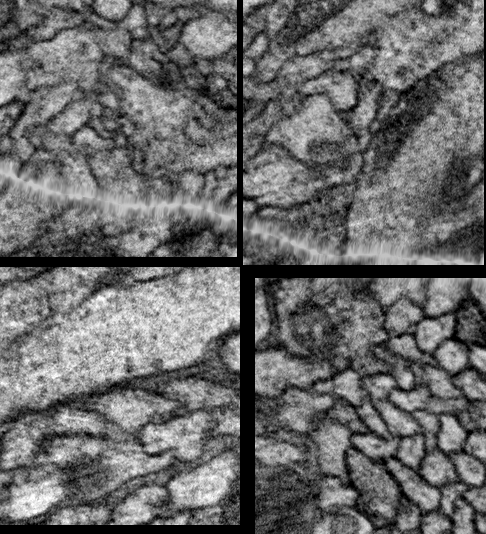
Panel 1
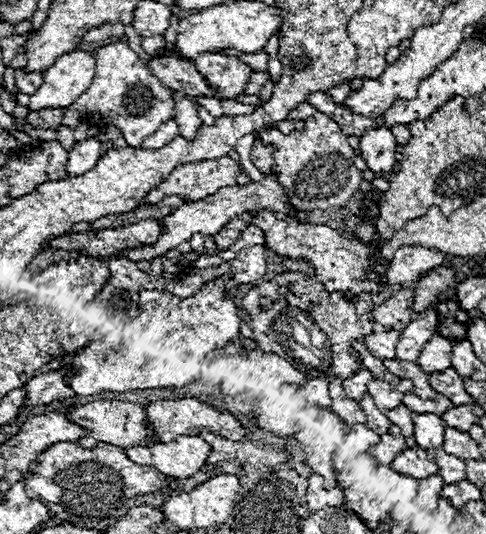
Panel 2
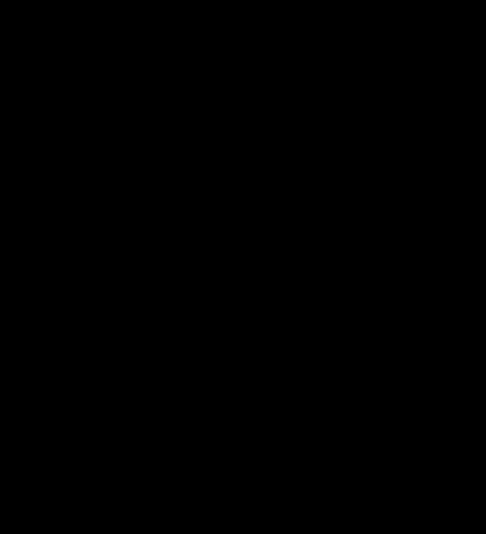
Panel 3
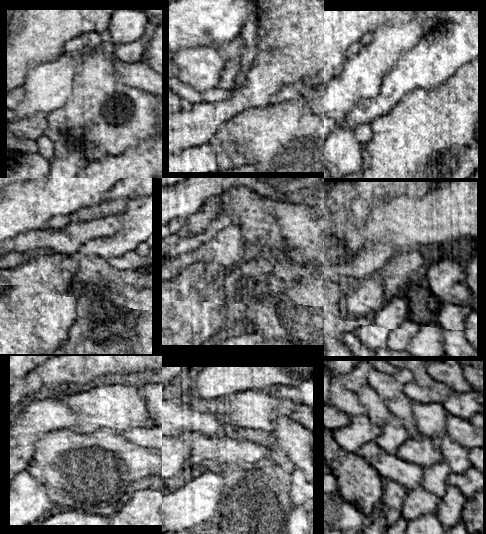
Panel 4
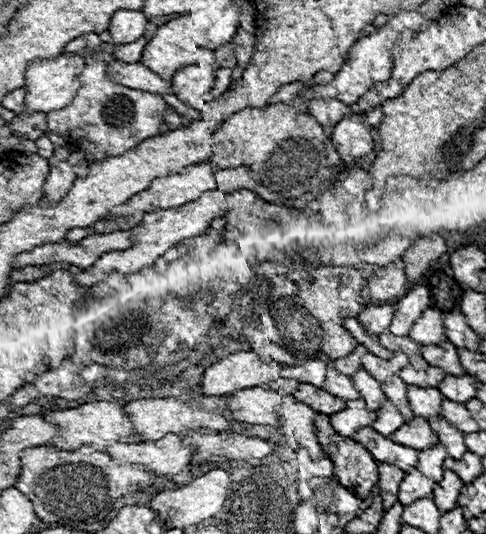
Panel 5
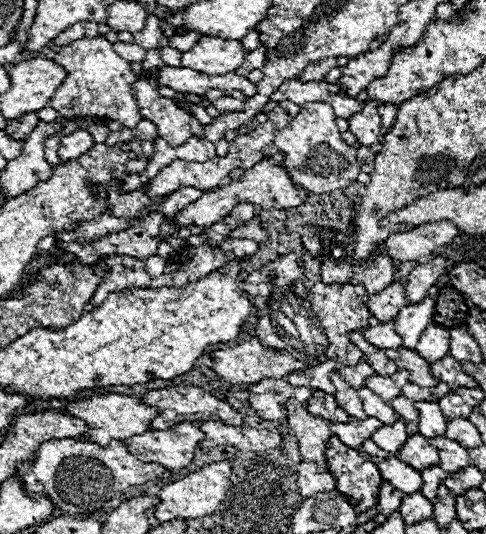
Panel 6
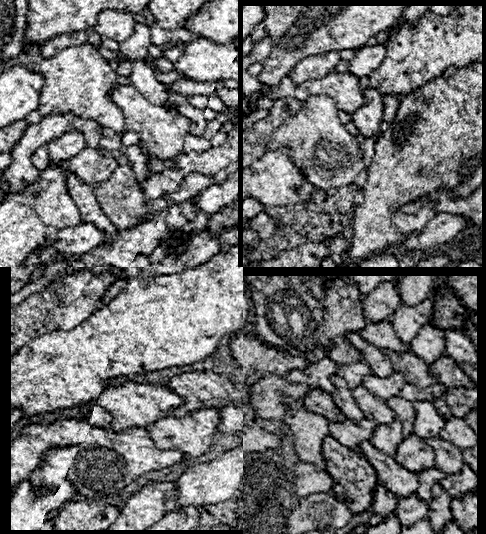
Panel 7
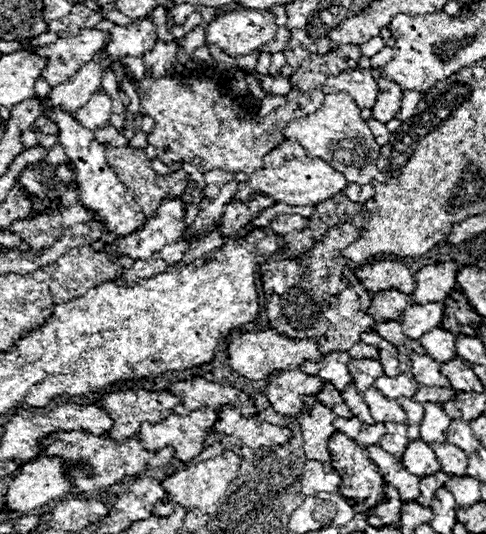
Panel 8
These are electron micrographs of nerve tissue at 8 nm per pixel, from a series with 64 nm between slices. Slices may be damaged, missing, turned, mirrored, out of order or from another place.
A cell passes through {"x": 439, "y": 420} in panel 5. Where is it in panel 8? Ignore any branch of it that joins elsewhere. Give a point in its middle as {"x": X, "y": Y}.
{"x": 452, "y": 459}

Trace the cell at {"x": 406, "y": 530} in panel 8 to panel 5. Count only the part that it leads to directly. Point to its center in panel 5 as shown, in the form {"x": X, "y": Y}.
{"x": 415, "y": 486}

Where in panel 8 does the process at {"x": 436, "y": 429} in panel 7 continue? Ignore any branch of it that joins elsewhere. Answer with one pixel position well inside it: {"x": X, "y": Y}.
{"x": 435, "y": 424}

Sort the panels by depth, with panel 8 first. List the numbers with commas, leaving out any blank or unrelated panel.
8, 1, 7, 6, 2, 4, 5

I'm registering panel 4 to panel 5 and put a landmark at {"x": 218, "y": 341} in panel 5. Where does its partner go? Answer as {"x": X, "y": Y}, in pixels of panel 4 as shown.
{"x": 221, "y": 323}

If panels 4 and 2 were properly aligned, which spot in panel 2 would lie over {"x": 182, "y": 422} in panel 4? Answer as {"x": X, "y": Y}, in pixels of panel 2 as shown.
{"x": 200, "y": 422}

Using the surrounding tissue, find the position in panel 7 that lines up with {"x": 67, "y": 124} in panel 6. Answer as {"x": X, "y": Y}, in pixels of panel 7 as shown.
{"x": 57, "y": 132}

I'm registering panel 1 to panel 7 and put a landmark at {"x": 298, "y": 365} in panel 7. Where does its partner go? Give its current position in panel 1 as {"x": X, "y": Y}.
{"x": 320, "y": 377}

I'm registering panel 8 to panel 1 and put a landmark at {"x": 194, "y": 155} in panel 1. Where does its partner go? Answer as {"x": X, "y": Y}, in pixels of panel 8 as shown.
{"x": 213, "y": 156}

